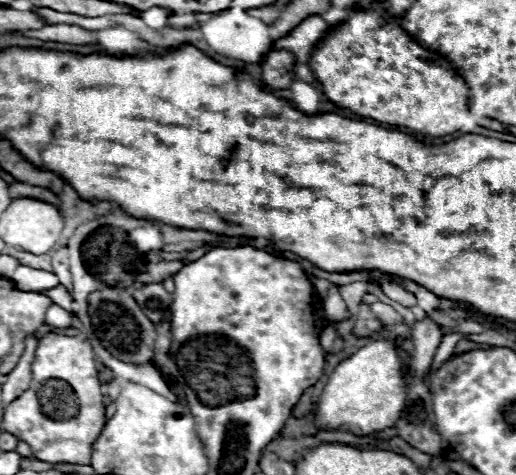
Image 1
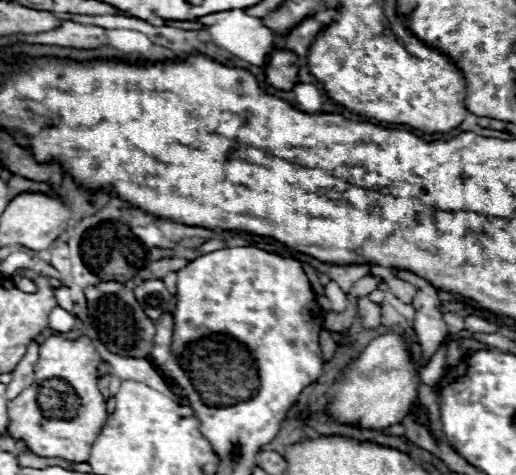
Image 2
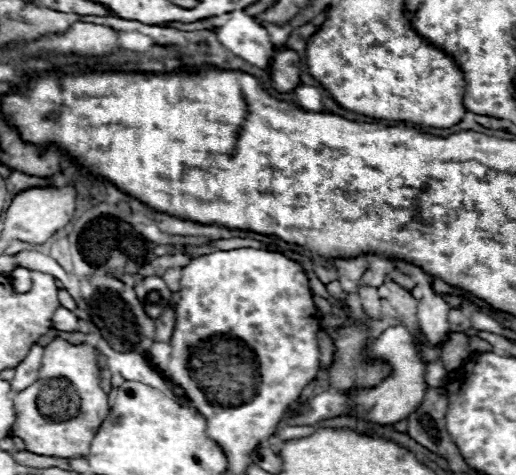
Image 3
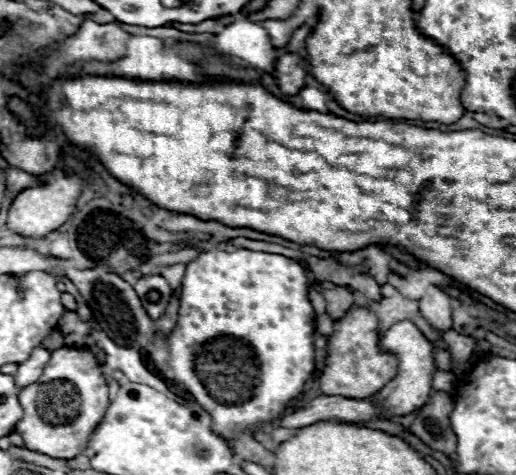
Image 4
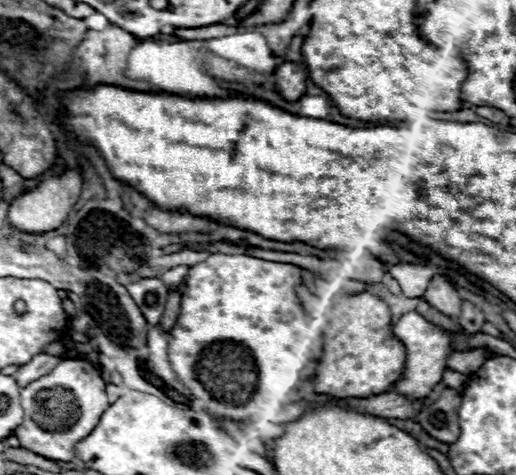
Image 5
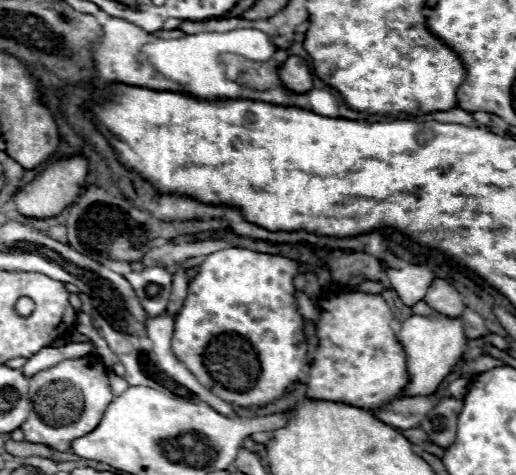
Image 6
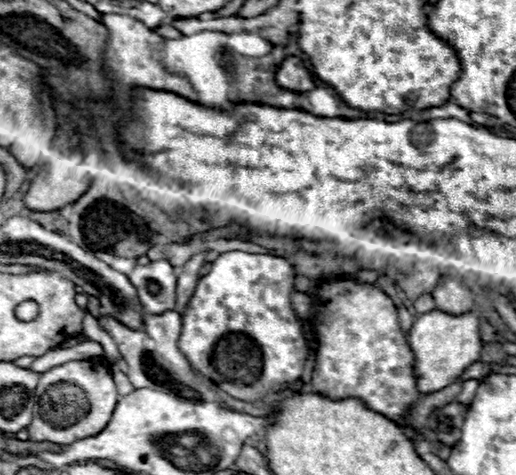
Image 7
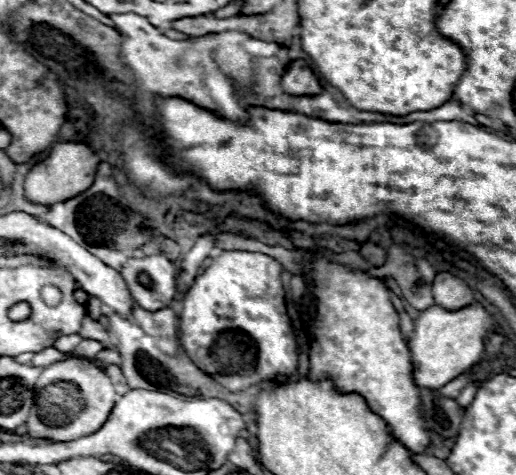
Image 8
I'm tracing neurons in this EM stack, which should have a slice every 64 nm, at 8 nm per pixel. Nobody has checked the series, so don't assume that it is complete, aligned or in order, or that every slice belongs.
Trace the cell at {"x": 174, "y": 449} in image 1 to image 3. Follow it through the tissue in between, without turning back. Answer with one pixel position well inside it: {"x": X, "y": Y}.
{"x": 148, "y": 440}

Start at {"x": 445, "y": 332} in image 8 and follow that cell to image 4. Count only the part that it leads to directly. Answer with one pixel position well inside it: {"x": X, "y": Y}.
{"x": 407, "y": 392}

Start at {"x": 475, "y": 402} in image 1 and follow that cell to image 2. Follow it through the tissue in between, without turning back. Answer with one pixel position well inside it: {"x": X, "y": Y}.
{"x": 488, "y": 411}

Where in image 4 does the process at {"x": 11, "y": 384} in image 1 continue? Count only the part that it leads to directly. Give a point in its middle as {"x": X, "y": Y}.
{"x": 29, "y": 372}

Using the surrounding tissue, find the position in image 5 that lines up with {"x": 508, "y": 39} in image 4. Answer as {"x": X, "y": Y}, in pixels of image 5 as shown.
{"x": 511, "y": 33}

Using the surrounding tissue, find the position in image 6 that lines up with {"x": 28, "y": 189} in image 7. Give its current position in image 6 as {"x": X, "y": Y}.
{"x": 24, "y": 188}

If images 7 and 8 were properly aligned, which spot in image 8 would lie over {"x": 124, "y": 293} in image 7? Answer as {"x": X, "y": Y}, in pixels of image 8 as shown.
{"x": 120, "y": 292}

